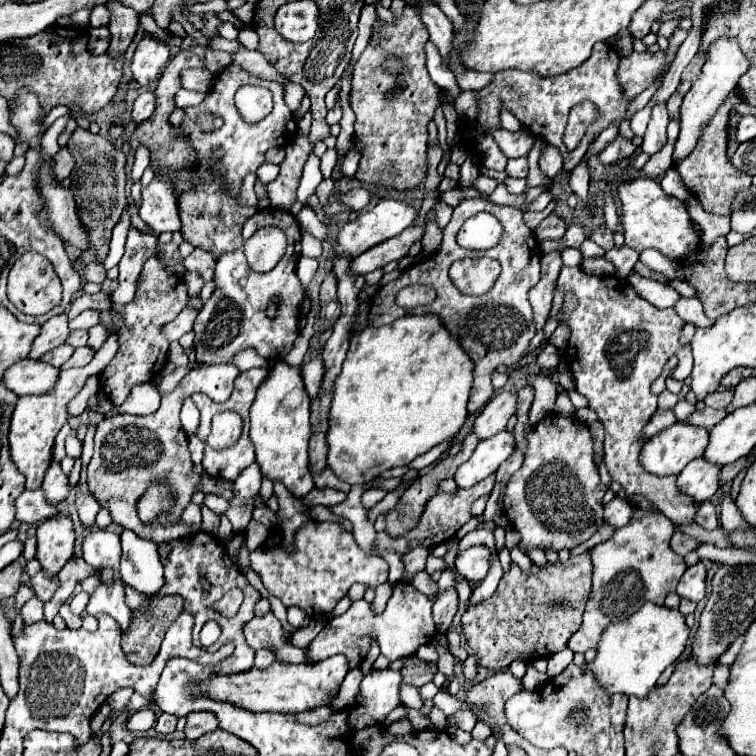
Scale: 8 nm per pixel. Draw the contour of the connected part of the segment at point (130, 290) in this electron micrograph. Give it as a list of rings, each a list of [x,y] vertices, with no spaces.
[[[134,227],[128,229],[128,239],[126,239],[126,253],[122,261],[118,263],[120,275],[118,275],[118,289],[112,293],[112,303],[114,305],[126,305],[134,299],[136,291],[136,281],[142,271],[142,265],[148,257],[156,255],[156,237],[150,233],[142,233]]]

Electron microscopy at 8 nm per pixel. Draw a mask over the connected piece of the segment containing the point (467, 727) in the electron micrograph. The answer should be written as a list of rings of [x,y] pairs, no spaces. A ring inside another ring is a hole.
[[[458,711],[448,719],[448,725],[456,725],[456,727],[470,733],[474,729],[474,725],[476,725],[476,717],[470,715],[470,711]]]

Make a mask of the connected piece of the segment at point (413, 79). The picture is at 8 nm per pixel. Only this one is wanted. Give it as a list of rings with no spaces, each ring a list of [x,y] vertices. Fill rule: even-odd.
[[[406,5],[402,17],[394,25],[380,27],[376,45],[368,45],[360,55],[352,75],[352,109],[356,113],[354,139],[364,143],[362,157],[354,179],[362,183],[376,183],[394,187],[396,191],[410,191],[424,181],[426,175],[426,143],[428,121],[440,105],[440,89],[432,83],[426,71],[426,55],[422,45],[428,41],[426,27],[418,17],[418,9]],[[396,57],[402,61],[402,73],[390,75],[382,59]]]

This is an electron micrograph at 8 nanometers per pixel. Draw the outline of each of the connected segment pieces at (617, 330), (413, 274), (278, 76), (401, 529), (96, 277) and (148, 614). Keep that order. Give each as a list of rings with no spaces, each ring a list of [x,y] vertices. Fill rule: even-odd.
[[[562,267],[556,289],[562,297],[572,293],[578,303],[572,313],[558,309],[556,321],[566,321],[570,327],[566,361],[578,393],[590,401],[590,409],[598,413],[606,429],[604,461],[610,477],[624,487],[628,497],[636,493],[646,495],[674,525],[694,521],[698,507],[690,497],[678,493],[678,487],[674,485],[676,477],[650,477],[650,473],[638,465],[638,453],[644,445],[644,441],[640,441],[640,431],[656,413],[656,395],[650,393],[652,381],[662,373],[672,355],[678,358],[672,378],[683,381],[692,371],[692,351],[680,343],[684,321],[674,309],[650,305],[630,285],[622,285],[622,279],[616,275],[596,277],[578,267]]]
[[[466,199],[454,209],[452,219],[450,219],[448,227],[444,229],[444,239],[442,239],[440,251],[430,255],[428,259],[420,261],[420,263],[414,263],[412,267],[408,267],[402,273],[400,279],[390,281],[382,289],[378,289],[378,295],[374,297],[370,313],[368,313],[368,323],[372,327],[380,327],[380,325],[388,325],[388,323],[396,321],[398,317],[408,315],[408,313],[402,313],[402,309],[396,305],[396,301],[394,301],[396,293],[400,289],[412,285],[412,283],[432,285],[438,293],[436,301],[432,305],[418,307],[416,315],[428,315],[428,313],[436,315],[442,321],[442,325],[458,339],[458,343],[468,353],[468,357],[472,357],[472,361],[474,361],[474,385],[472,385],[472,391],[470,391],[468,411],[476,413],[478,409],[482,409],[490,401],[490,397],[494,393],[490,377],[492,377],[496,365],[500,365],[500,363],[504,363],[506,367],[518,365],[520,357],[524,355],[532,337],[536,335],[536,329],[534,329],[534,323],[532,323],[532,307],[528,303],[528,291],[538,283],[538,277],[540,277],[540,247],[538,247],[538,241],[536,241],[534,233],[524,225],[522,211],[516,209],[516,207],[494,205],[494,203],[484,201],[484,199]],[[480,211],[492,213],[502,223],[504,231],[502,231],[500,243],[492,249],[486,249],[486,251],[462,249],[456,243],[456,233],[462,227],[462,221],[466,221],[468,217],[472,217]],[[462,257],[502,259],[500,277],[496,279],[496,283],[492,285],[492,289],[488,293],[484,293],[480,297],[464,295],[448,279],[448,267],[456,259],[462,259]],[[384,311],[386,311],[386,315],[384,315]]]
[[[238,49],[236,53],[232,53],[232,63],[240,65],[242,69],[246,69],[248,73],[262,77],[262,79],[270,79],[270,81],[278,81],[284,83],[286,77],[282,77],[282,73],[278,73],[264,57],[260,51],[248,51],[248,49]]]
[[[470,433],[464,439],[464,447],[458,455],[448,457],[442,463],[438,463],[436,467],[432,467],[430,473],[420,477],[412,487],[408,487],[402,493],[398,505],[386,517],[386,533],[390,537],[402,537],[418,525],[422,511],[426,509],[426,503],[438,493],[440,481],[454,477],[458,465],[462,465],[472,455],[476,445],[478,445],[478,439]]]
[[[90,261],[90,263],[82,269],[82,277],[84,277],[86,281],[92,281],[92,283],[104,283],[106,271],[102,269],[102,263]]]
[[[154,595],[144,613],[132,611],[132,623],[122,633],[122,649],[132,665],[150,665],[158,655],[162,637],[172,621],[182,613],[180,597]]]

